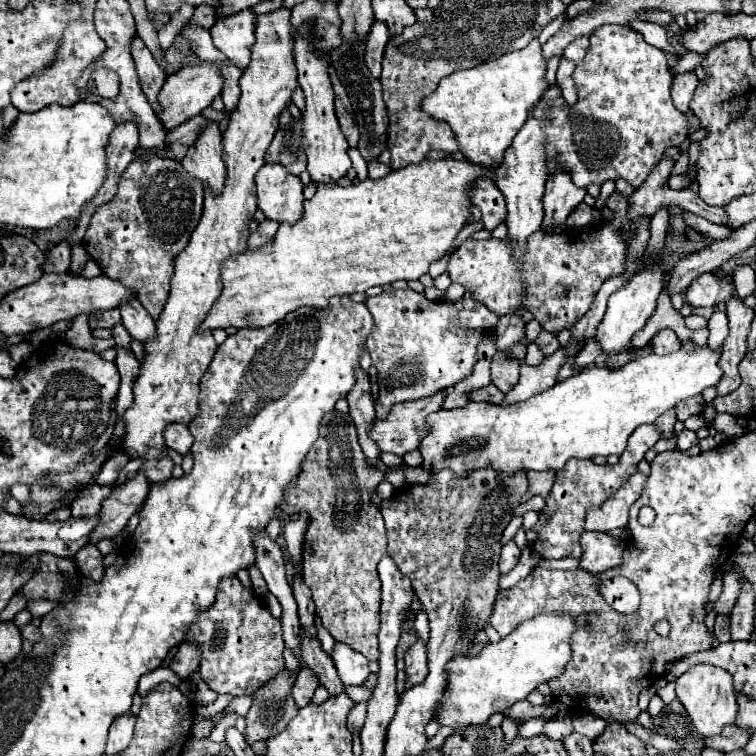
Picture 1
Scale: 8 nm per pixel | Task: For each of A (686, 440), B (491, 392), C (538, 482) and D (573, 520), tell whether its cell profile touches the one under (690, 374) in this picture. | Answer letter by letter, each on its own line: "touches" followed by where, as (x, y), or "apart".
A: apart
B: touches (485, 401)
C: touches (543, 470)
D: touches (632, 433)

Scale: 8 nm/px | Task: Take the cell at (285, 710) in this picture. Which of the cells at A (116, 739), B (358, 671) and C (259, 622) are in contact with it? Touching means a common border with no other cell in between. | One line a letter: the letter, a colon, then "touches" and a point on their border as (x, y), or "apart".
A: apart
B: apart
C: touches (269, 680)

